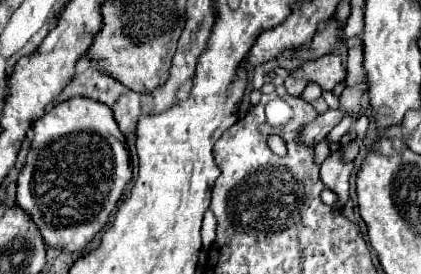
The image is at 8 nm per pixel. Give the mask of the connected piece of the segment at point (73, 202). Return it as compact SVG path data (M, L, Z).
M81 95L49 107L33 121L31 129L31 149L17 179L17 205L31 213L49 247L61 251L81 251L95 237L95 233L105 227L109 213L115 209L125 185L131 179L125 137L113 119L113 111L105 103Z

